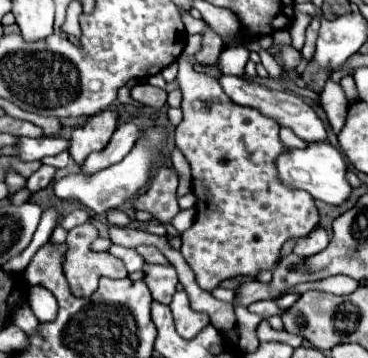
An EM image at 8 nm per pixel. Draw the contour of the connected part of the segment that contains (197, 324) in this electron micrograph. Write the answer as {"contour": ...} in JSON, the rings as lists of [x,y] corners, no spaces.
{"contour":[[[177,291],[177,293],[173,295],[173,301],[171,301],[169,307],[171,307],[173,317],[175,317],[177,333],[179,333],[183,339],[195,337],[203,327],[209,325],[209,315],[207,315],[207,313],[193,311],[193,309],[189,307],[189,299],[187,299],[187,293],[185,293],[185,291]]]}

